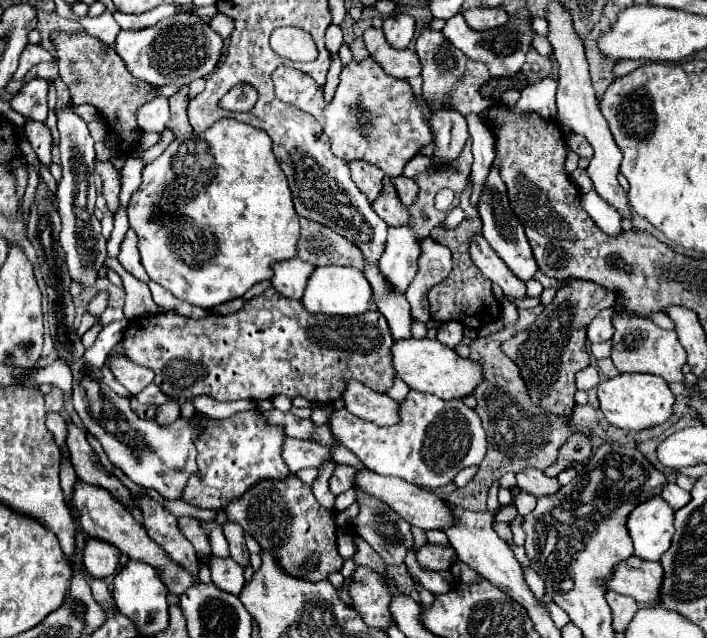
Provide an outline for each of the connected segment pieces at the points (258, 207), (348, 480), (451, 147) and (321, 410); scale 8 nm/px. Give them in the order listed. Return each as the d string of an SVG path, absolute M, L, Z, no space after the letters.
M235 119L217 121L211 129L203 131L203 133L191 133L187 137L177 137L155 161L145 165L143 183L133 193L133 197L129 201L129 207L127 207L127 215L129 215L129 225L135 229L135 233L139 237L137 247L139 247L139 253L141 253L141 265L145 267L149 279L163 285L177 299L187 301L187 303L197 305L197 307L203 307L203 309L213 309L213 307L217 307L217 305L221 305L229 299L243 297L251 289L251 285L273 277L271 265L275 261L293 259L297 255L299 217L293 209L291 191L289 191L289 185L287 185L287 179L285 179L285 173L283 173L283 169L279 167L279 163L273 155L273 143L267 137L267 133L263 133L263 129L257 129L253 125L247 125L247 123L241 123L241 121L235 121Z
M337 463L333 469L333 475L329 479L329 485L331 485L331 491L335 495L349 491L355 485L355 469L351 465Z
M433 107L429 109L429 115L431 115L429 123L435 133L435 145L437 145L433 163L435 165L453 163L469 137L465 117L457 109L449 107Z
M332 406L318 407L312 410L311 420L316 425L322 425L328 422L328 416L331 415L333 411Z

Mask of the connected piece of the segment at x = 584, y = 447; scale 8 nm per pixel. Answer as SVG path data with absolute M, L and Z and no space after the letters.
M575 433L563 445L563 449L559 451L557 461L551 467L545 469L545 475L547 477L557 477L561 471L569 469L573 463L581 463L581 461L589 459L589 455L591 455L591 443L589 443L589 439L583 437L583 435L579 435L579 433Z

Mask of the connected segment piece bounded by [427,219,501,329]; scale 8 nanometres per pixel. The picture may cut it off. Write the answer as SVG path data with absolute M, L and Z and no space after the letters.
M463 219L463 223L459 223L455 229L445 229L443 225L437 225L431 231L431 239L449 247L453 253L453 271L449 273L449 277L445 281L431 287L427 293L429 311L433 315L433 321L437 321L437 323L457 321L463 327L471 329L471 325L481 327L481 325L489 325L489 323L499 319L501 307L491 291L491 281L485 279L479 273L479 269L475 267L475 263L471 261L469 247L477 235L481 235L481 219Z

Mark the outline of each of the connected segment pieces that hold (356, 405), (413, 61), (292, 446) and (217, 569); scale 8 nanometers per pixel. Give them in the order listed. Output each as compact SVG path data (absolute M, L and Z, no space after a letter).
M349 381L343 401L347 411L361 419L373 421L375 425L399 423L399 403L393 401L389 395L367 389L363 383Z
M369 27L363 33L363 39L365 39L365 45L367 45L371 57L389 75L393 75L397 79L413 79L413 77L421 75L421 61L419 61L417 53L411 49L393 49L387 43L381 29Z
M291 437L285 439L283 457L285 457L287 467L293 473L297 473L301 469L309 469L309 467L321 469L323 463L333 461L331 451L327 447L313 443L313 441L299 441L299 439L291 439Z
M211 557L209 569L211 569L211 579L213 579L215 587L219 587L221 591L227 591L231 595L239 595L239 591L245 585L245 579L243 579L243 569L239 569L239 565L235 565L235 561L231 561L229 557L227 559Z

